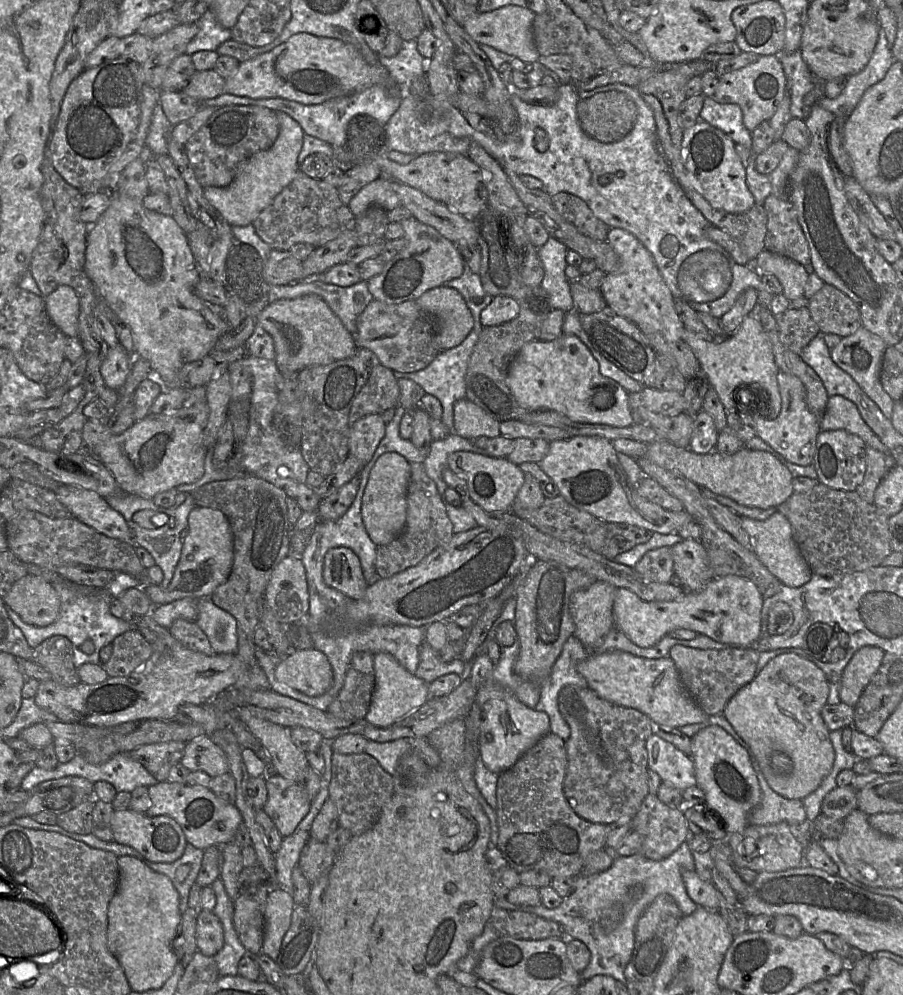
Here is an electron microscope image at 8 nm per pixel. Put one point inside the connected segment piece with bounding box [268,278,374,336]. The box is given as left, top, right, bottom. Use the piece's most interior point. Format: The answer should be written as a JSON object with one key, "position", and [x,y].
{"position":[341,300]}

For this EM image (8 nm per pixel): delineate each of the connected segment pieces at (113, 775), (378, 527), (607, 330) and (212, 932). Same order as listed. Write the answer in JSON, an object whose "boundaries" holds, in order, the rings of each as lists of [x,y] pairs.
{"boundaries":[[[[119,752],[106,762],[94,765],[85,760],[85,758],[76,753],[76,755],[66,763],[59,763],[55,768],[45,770],[43,768],[35,766],[23,779],[20,789],[29,792],[36,785],[52,779],[62,778],[66,776],[78,776],[89,780],[92,783],[97,781],[106,781],[113,785],[117,792],[129,792],[131,793],[138,786],[152,786],[158,783],[146,768],[133,759],[129,752]]],[[[395,452],[382,454],[369,473],[362,497],[361,515],[368,535],[377,546],[391,543],[405,528],[410,474],[410,463]]],[[[609,306],[596,313],[580,313],[579,318],[597,351],[631,378],[641,382],[645,387],[652,387],[652,374],[655,370],[657,353],[637,325],[616,314]]],[[[202,909],[196,918],[197,949],[205,956],[213,957],[224,945],[222,923],[213,911]]]]}

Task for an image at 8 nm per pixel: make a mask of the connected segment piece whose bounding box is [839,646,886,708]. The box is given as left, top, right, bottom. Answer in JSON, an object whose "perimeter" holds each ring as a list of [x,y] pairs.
{"perimeter":[[[864,646],[855,652],[840,681],[841,702],[855,707],[863,690],[877,672],[885,653],[875,646]]]}

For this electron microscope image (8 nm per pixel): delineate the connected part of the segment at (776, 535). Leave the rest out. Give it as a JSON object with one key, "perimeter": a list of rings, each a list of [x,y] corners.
{"perimeter":[[[779,510],[763,521],[743,516],[741,525],[751,538],[757,558],[782,584],[796,588],[810,581],[813,572],[793,539],[790,522]]]}

